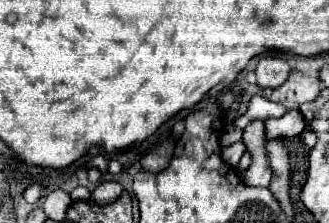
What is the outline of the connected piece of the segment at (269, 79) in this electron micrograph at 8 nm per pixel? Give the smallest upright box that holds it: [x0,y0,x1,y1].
[257,58,291,88]

